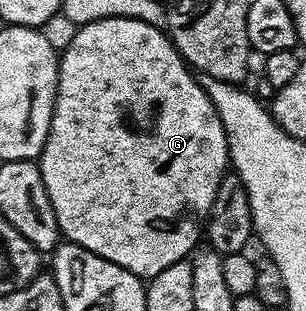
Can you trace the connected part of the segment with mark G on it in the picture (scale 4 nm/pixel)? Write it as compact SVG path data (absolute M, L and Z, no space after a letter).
M104 17L100 21L81 24L75 31L78 32L71 37L70 44L64 49L61 48L58 61L58 92L54 98L50 132L40 156L44 189L48 189L48 201L52 201L58 230L69 242L80 245L148 281L156 273L160 273L160 269L168 269L168 265L187 258L203 238L216 189L220 189L220 181L231 166L224 125L208 93L198 84L198 75L176 50L169 34L162 27L132 17Z

